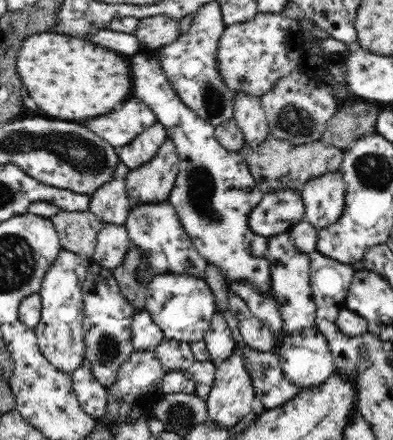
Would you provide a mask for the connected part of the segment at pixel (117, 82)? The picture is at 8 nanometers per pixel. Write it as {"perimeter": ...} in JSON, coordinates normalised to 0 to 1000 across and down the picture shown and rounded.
{"perimeter":[[[135,70],[79,77],[61,91],[46,132],[41,157],[56,177],[61,195],[81,214],[87,232],[102,245],[102,264],[122,259],[153,273],[204,273],[239,268],[275,255],[300,250],[336,218],[336,173],[331,173],[331,139],[318,125],[295,116],[229,98],[219,86],[201,89],[178,80],[150,80]]]}

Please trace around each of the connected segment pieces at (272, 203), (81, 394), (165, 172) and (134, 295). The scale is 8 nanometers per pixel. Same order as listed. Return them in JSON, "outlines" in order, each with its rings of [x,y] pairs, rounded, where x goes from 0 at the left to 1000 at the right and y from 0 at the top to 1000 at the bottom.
{"outlines":[[[[712,430],[674,436],[664,464],[634,493],[636,520],[682,541],[735,525],[779,493],[763,432]]],[[[216,814],[209,832],[193,836],[178,855],[204,923],[252,955],[270,936],[272,880],[237,857],[226,823]]],[[[427,314],[387,364],[359,380],[328,384],[318,420],[333,466],[430,457],[453,391],[455,355],[445,327]]],[[[336,559],[316,595],[285,611],[305,661],[349,707],[369,705],[377,650],[394,627],[369,582],[351,561]]]]}

